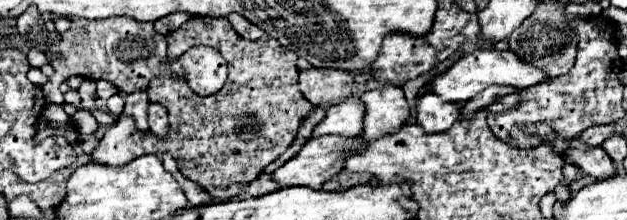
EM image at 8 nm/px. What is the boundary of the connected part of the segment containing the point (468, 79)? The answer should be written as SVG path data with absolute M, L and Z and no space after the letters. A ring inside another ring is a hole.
M475 49L471 55L459 57L451 67L447 67L443 73L437 73L429 83L429 91L439 95L443 101L467 101L475 97L479 91L487 89L489 85L513 85L517 91L531 87L535 83L541 83L549 79L547 73L535 69L533 65L527 65L519 61L519 57L511 51L497 51L497 49Z

